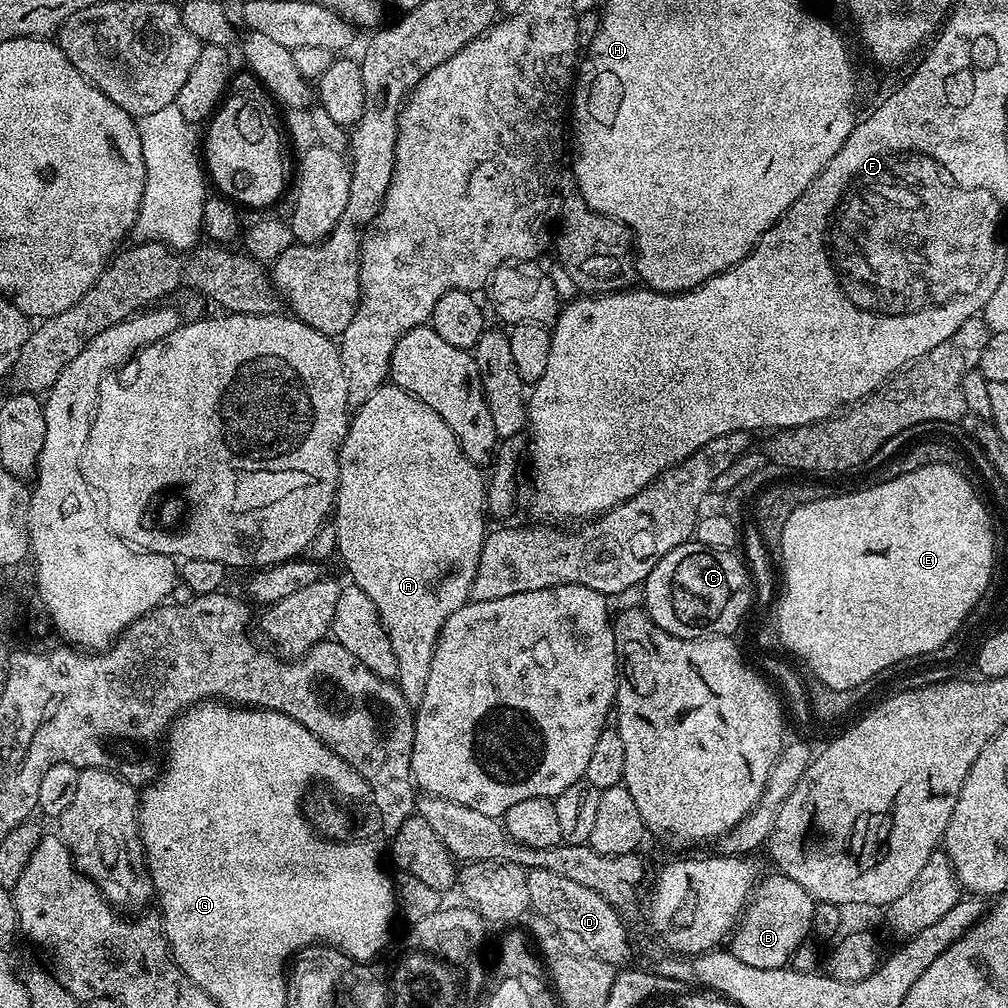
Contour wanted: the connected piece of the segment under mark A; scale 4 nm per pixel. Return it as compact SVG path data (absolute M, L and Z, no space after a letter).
M385 382L380 385L370 398L366 398L360 408L351 413L348 422L348 433L344 435L344 441L340 443L338 453L338 471L336 474L336 498L334 501L334 517L336 516L336 548L340 551L340 560L344 563L344 568L349 572L351 583L360 587L374 602L374 606L380 615L380 624L386 630L390 638L390 647L394 649L394 662L396 663L395 683L401 690L404 700L408 705L415 709L421 704L422 692L425 690L426 674L432 661L432 649L436 646L436 638L440 634L440 627L444 625L444 620L462 607L469 603L468 591L474 580L474 574L480 564L480 554L484 545L486 527L484 528L484 516L486 517L486 476L480 472L481 469L458 446L458 438L454 438L454 430L426 406L412 393L402 390L397 384Z

